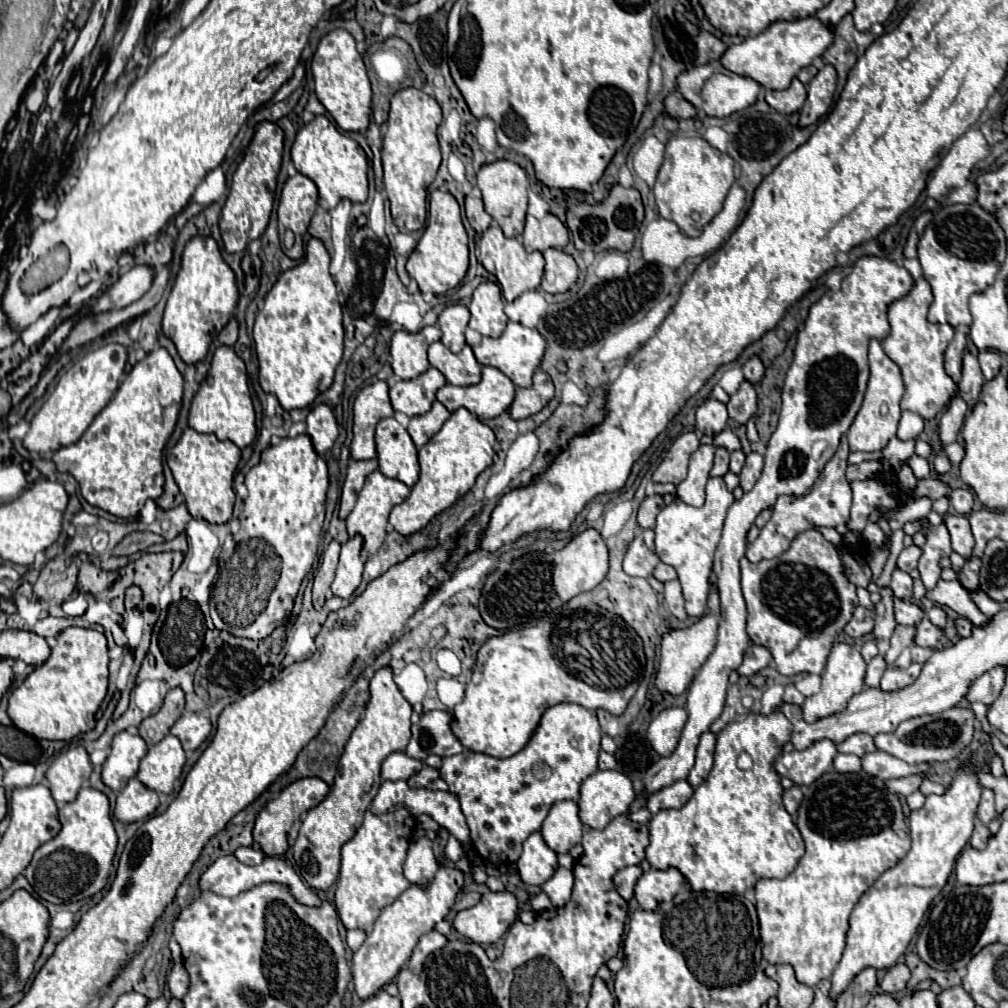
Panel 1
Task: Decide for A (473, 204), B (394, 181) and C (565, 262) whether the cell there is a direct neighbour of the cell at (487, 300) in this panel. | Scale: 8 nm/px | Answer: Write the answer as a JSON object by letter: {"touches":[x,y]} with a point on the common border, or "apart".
{"A":"apart","B":"apart","C":"apart"}

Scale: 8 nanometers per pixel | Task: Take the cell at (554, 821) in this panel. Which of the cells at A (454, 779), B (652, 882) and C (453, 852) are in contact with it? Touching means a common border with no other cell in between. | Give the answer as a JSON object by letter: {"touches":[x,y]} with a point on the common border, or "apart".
{"A":{"touches":[552,806]},"B":"apart","C":"apart"}

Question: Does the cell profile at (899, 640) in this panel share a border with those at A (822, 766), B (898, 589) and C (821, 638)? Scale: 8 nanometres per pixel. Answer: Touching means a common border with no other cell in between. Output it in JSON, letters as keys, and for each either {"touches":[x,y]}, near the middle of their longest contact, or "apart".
{"A":"apart","B":"apart","C":"apart"}

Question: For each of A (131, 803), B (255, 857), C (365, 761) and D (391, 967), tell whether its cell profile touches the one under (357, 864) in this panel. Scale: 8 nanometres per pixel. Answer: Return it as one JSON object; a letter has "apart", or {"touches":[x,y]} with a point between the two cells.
{"A":"apart","B":"apart","C":{"touches":[357,829]},"D":{"touches":[386,906]}}

